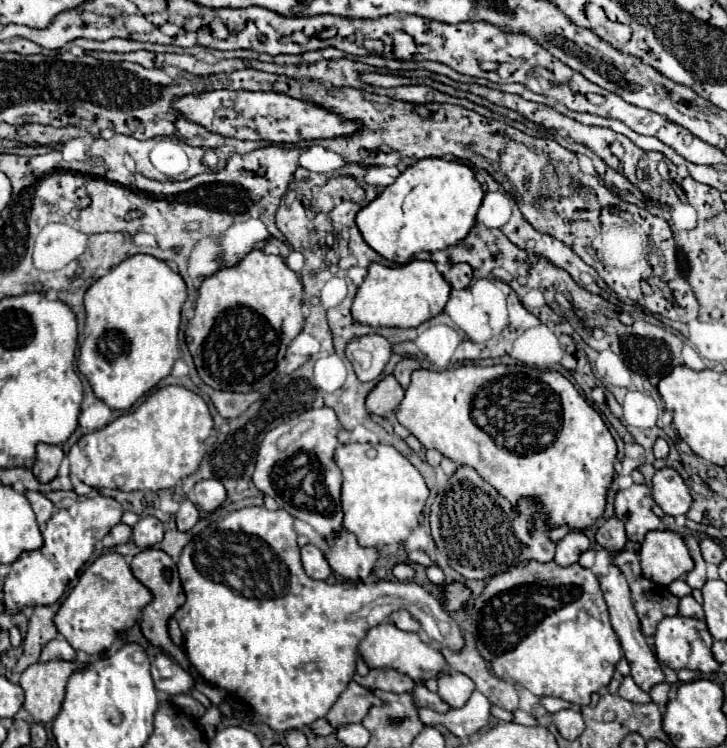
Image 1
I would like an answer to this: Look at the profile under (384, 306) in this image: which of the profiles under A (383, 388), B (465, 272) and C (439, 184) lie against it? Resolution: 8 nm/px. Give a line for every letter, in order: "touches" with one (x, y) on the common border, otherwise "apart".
A: apart
B: touches (447, 280)
C: touches (402, 263)

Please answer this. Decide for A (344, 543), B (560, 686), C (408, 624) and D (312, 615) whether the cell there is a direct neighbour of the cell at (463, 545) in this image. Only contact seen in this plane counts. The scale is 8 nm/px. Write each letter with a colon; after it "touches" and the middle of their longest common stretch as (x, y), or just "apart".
A: apart
B: touches (519, 564)
C: apart
D: apart

